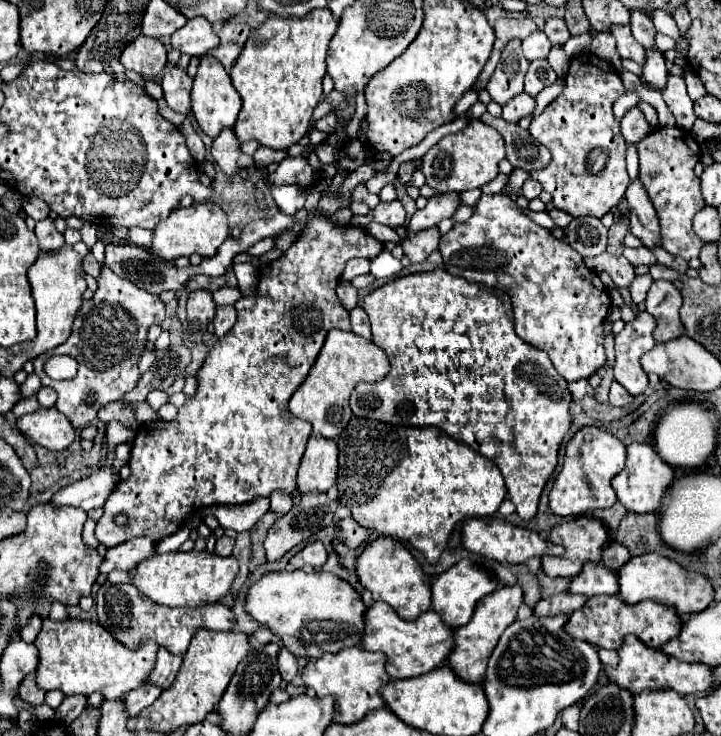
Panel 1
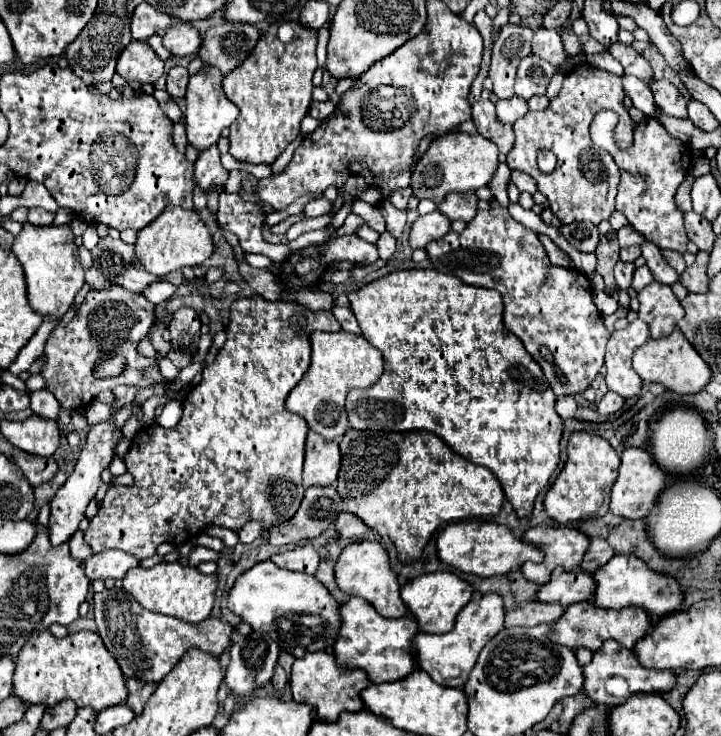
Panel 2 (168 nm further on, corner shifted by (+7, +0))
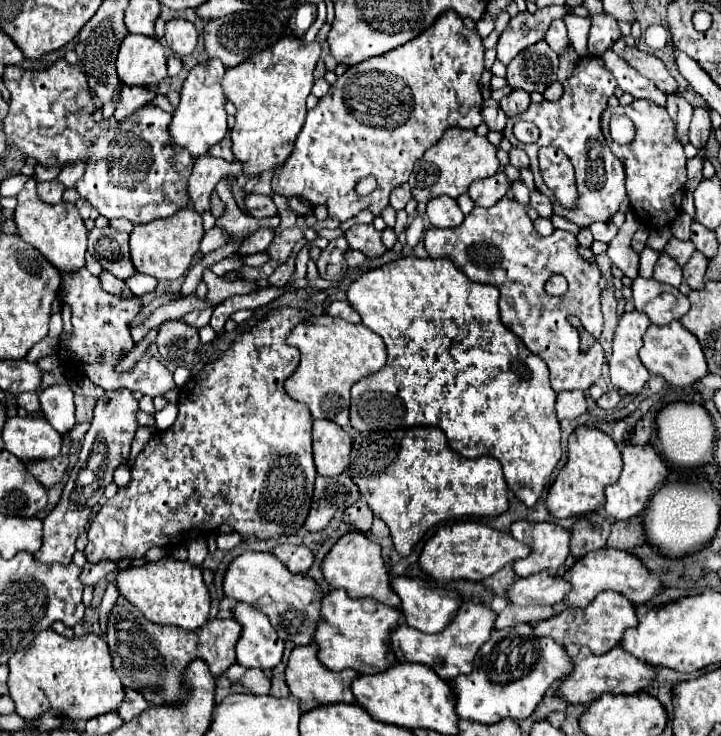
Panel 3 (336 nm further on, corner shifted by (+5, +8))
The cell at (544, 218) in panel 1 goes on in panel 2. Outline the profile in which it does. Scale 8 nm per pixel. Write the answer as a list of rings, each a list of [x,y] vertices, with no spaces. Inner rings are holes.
[[[618,261],[616,267],[614,267],[614,277],[616,277],[616,285],[620,289],[630,289],[630,283],[632,283],[632,275],[634,275],[634,263],[624,263],[624,261]]]

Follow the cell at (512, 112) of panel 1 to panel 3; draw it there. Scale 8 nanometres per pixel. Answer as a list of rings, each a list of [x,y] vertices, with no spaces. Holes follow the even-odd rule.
[[[521,89],[512,90],[510,95],[502,97],[502,101],[500,101],[500,107],[504,109],[504,113],[508,117],[520,115],[524,109],[528,109],[528,105],[530,105],[530,95]]]

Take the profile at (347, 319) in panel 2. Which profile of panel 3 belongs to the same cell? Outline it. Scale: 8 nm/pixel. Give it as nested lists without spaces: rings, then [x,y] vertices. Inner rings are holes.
[[[334,301],[334,303],[328,307],[326,313],[332,315],[332,317],[342,317],[342,319],[346,319],[346,321],[350,321],[350,323],[360,323],[360,315],[352,309],[352,305],[350,305],[348,301]]]

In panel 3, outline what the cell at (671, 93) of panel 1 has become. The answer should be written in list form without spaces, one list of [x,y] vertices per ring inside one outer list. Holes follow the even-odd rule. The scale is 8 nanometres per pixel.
[[[668,93],[666,111],[676,125],[676,137],[680,137],[682,143],[688,143],[688,125],[692,117],[692,105],[680,93]]]

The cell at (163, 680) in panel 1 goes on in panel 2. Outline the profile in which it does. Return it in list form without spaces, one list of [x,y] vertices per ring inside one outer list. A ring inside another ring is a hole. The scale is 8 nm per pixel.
[[[136,681],[136,683],[126,683],[128,685],[128,699],[126,699],[126,705],[134,711],[134,715],[140,715],[142,713],[142,709],[144,709],[144,705],[146,705],[146,701],[150,699],[150,695],[154,693],[154,689],[156,689],[156,683],[140,683],[140,681]]]

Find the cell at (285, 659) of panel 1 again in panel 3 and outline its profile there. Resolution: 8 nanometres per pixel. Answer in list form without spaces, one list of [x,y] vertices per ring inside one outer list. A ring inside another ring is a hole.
[[[284,673],[272,677],[272,689],[270,689],[270,693],[276,695],[276,697],[284,697],[284,695],[288,697],[290,695],[288,685],[286,685],[286,679],[284,679]]]

